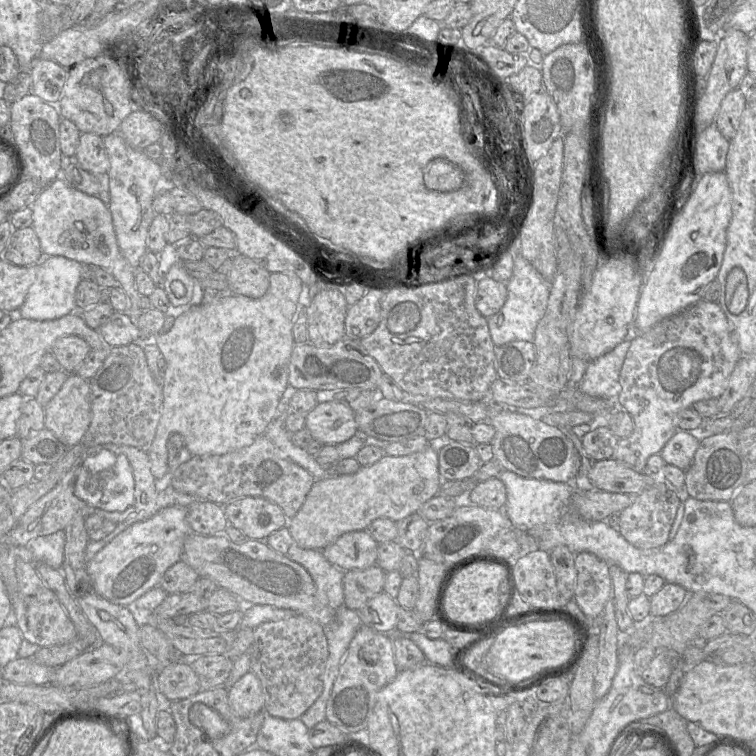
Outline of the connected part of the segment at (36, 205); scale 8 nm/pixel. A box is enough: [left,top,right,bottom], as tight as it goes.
[30,177,142,326]

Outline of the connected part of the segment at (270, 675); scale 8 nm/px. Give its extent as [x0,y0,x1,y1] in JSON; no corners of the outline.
[245,615,329,720]

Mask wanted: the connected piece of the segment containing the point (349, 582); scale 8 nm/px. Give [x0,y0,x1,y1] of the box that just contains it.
[344,565,386,611]

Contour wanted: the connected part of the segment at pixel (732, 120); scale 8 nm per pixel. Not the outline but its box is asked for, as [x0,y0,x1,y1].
[715,88,747,141]

